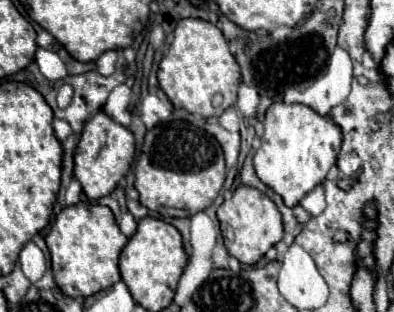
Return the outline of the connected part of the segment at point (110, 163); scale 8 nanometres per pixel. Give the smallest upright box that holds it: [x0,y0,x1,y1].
[74,112,134,200]

